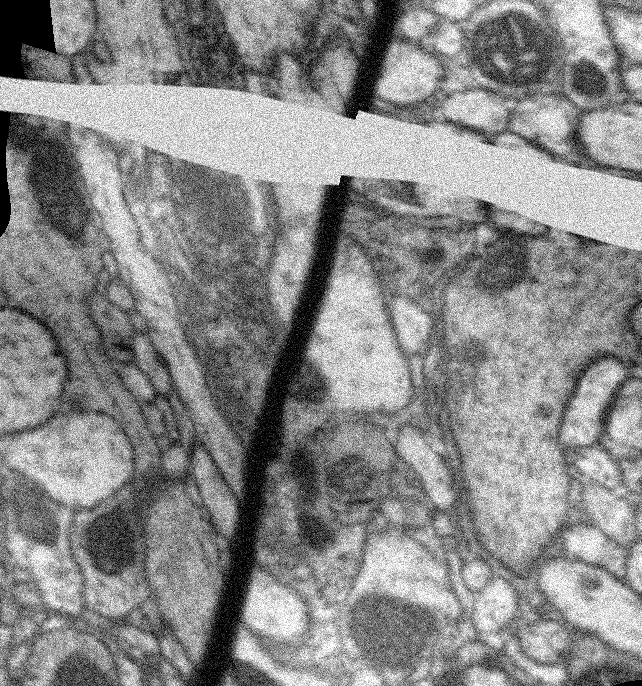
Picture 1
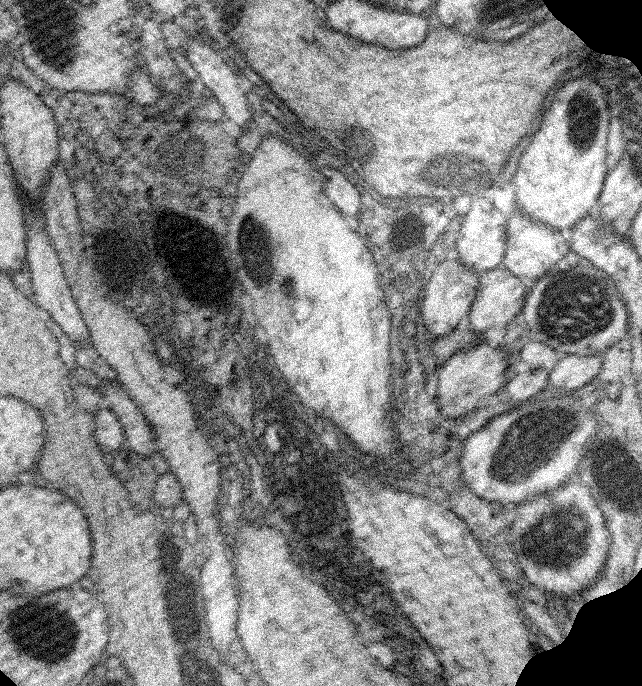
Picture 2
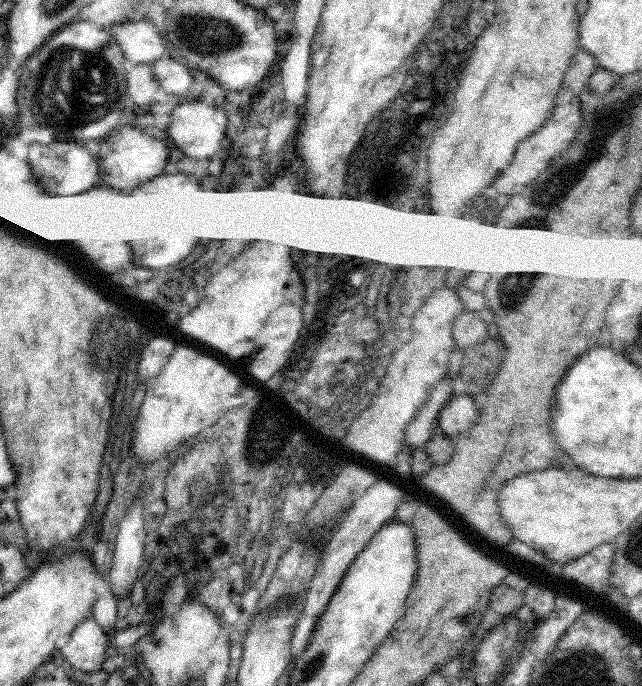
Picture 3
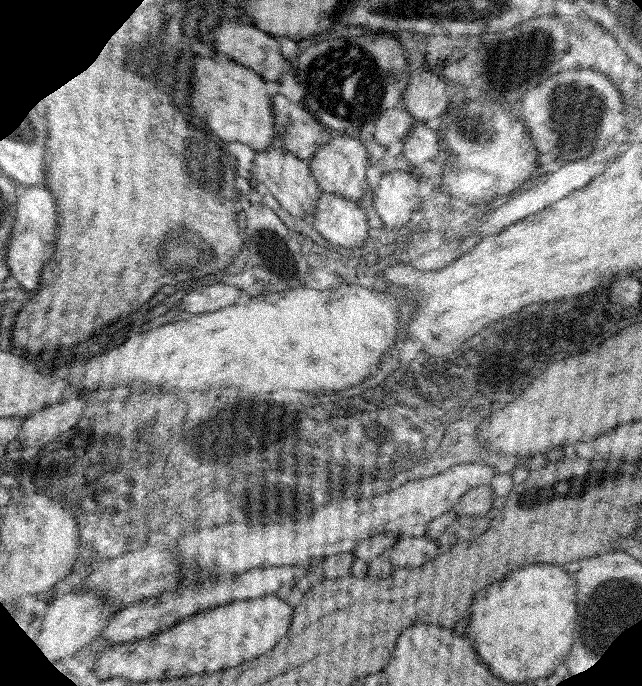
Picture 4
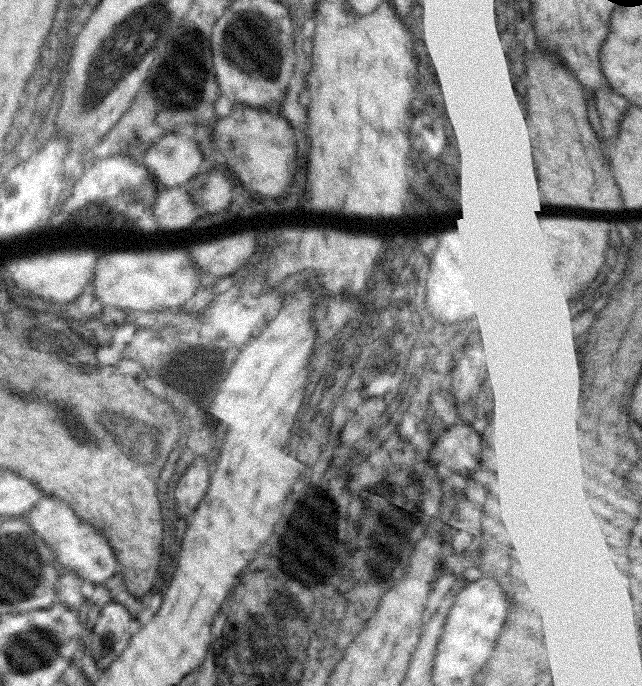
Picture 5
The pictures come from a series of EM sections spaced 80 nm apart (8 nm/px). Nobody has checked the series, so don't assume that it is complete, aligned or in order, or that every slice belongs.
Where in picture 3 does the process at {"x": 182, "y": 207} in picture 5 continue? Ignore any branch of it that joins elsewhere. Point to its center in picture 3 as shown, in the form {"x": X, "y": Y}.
{"x": 141, "y": 85}

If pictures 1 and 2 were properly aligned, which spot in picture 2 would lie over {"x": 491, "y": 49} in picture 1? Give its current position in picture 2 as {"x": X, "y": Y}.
{"x": 560, "y": 320}

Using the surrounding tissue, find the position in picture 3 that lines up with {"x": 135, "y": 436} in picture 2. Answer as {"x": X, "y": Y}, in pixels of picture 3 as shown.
{"x": 452, "y": 383}

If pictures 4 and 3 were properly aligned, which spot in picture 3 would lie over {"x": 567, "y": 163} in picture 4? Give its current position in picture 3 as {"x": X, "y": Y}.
{"x": 296, "y": 3}

